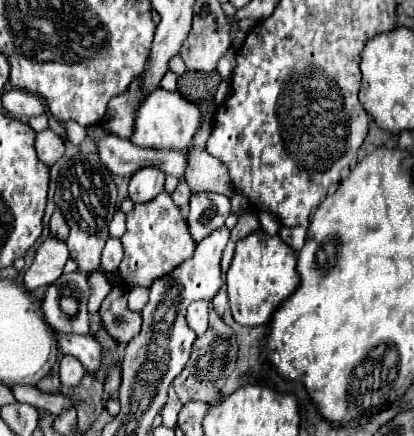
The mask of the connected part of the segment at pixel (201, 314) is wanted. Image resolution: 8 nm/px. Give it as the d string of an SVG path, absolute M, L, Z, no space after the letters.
M196 301L186 313L188 323L196 331L196 335L202 335L208 329L208 305L208 301Z

